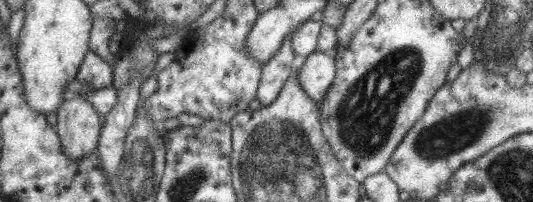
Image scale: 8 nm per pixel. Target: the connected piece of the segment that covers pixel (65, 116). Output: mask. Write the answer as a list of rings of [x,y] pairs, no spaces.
[[[68,94],[56,111],[55,132],[61,142],[61,152],[73,160],[81,160],[89,156],[89,153],[97,147],[100,131],[99,113],[95,111],[95,108],[81,94]]]

